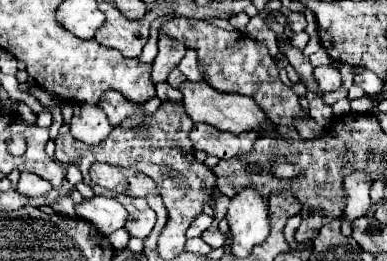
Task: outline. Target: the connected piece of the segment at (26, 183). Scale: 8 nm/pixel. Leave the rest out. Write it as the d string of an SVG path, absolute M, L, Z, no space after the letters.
M21 173L19 179L19 193L25 197L39 197L39 195L47 195L51 191L51 183L45 181L43 177L35 175L35 173Z

